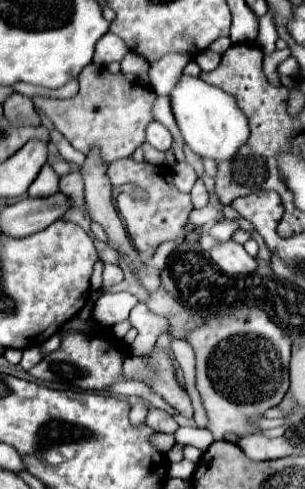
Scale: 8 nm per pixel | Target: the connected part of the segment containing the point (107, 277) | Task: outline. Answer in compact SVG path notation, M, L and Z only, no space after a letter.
M104 264L104 284L100 290L106 290L112 284L118 284L124 280L124 272L118 264Z

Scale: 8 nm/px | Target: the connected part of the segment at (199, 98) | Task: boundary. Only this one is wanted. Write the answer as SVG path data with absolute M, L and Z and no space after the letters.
M182 74L170 92L170 106L184 142L200 156L218 162L220 158L230 158L238 146L248 140L248 122L242 110L228 94L224 94L224 90L206 84L202 78Z

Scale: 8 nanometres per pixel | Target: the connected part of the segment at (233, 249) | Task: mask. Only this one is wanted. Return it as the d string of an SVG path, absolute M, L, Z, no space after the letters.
M234 240L220 242L208 250L210 258L218 264L220 272L234 276L234 274L252 274L256 270L256 260L250 258L242 244Z

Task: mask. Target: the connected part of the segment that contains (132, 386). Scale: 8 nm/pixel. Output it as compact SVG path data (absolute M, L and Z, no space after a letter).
M124 381L118 382L107 389L113 395L137 396L149 402L152 406L160 408L174 416L177 412L167 404L159 395L155 394L144 382Z

